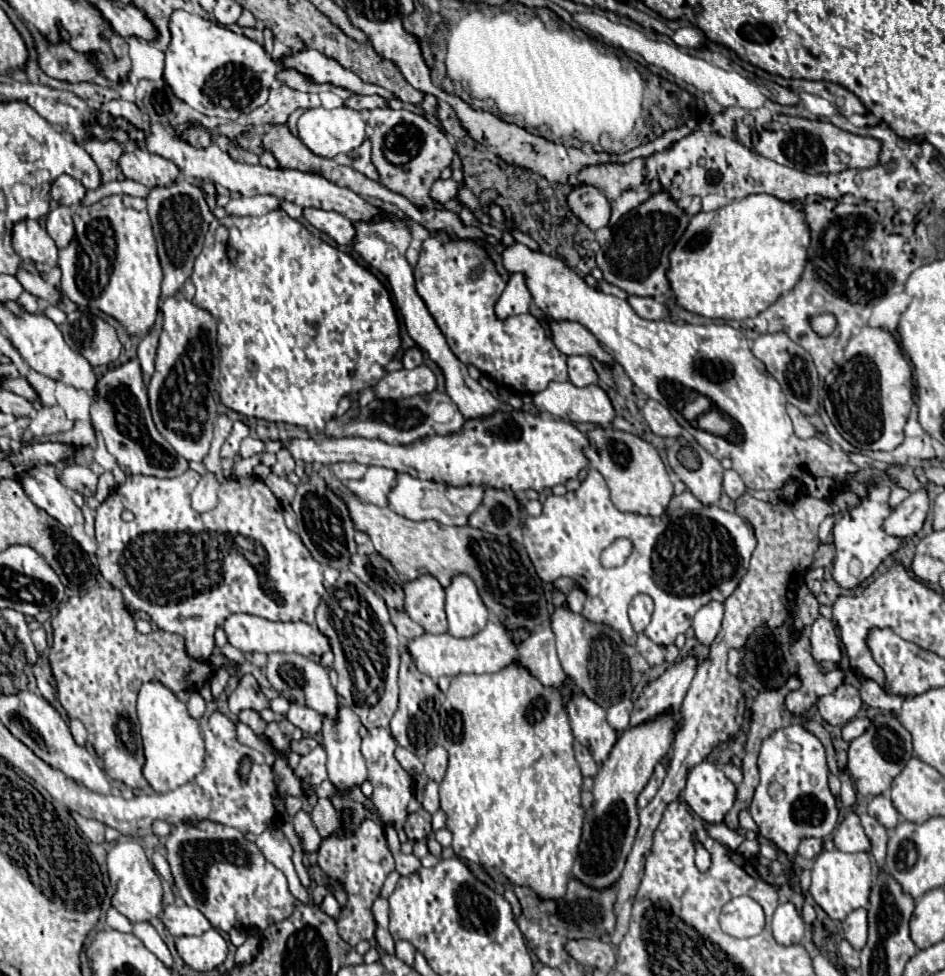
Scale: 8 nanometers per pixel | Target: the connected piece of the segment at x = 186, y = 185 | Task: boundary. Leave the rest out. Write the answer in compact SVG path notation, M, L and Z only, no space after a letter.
M184 176L176 178L170 186L156 186L146 196L148 214L152 220L154 236L158 242L158 258L164 270L164 282L162 282L162 300L176 294L178 288L182 288L184 280L192 274L192 266L196 256L202 250L204 236L208 232L208 222L214 220L204 194L200 188L192 186Z

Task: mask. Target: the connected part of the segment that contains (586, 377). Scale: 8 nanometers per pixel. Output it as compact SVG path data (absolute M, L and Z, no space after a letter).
M570 356L568 358L568 376L570 376L570 382L578 388L598 382L598 374L594 372L588 356Z

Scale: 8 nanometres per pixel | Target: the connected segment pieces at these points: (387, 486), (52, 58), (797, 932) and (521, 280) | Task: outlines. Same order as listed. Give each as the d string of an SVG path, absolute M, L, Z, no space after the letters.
M370 466L368 472L364 474L362 480L350 480L346 482L346 488L354 492L358 498L364 502L376 504L376 506L386 506L386 494L392 490L396 484L396 472L380 466Z
M62 32L64 42L56 46L48 46L46 38L36 38L38 52L40 52L40 66L42 70L58 80L68 82L92 82L98 78L96 66L90 62L86 54L74 52L68 46L68 36Z
M792 902L780 904L774 912L774 920L772 920L772 932L778 944L796 944L802 940L804 932L806 932L806 924L800 918L798 910L794 908Z
M512 274L508 284L506 284L506 290L502 292L502 296L496 304L496 316L508 318L508 316L524 314L524 312L528 312L530 302L532 302L532 294L528 292L526 276L524 274Z

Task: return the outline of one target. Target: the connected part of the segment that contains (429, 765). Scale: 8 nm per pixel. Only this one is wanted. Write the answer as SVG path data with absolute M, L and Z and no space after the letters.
M434 746L432 750L428 750L428 754L424 756L424 768L426 768L428 778L432 778L436 782L442 782L442 778L446 774L446 768L448 768L446 750L442 746Z

